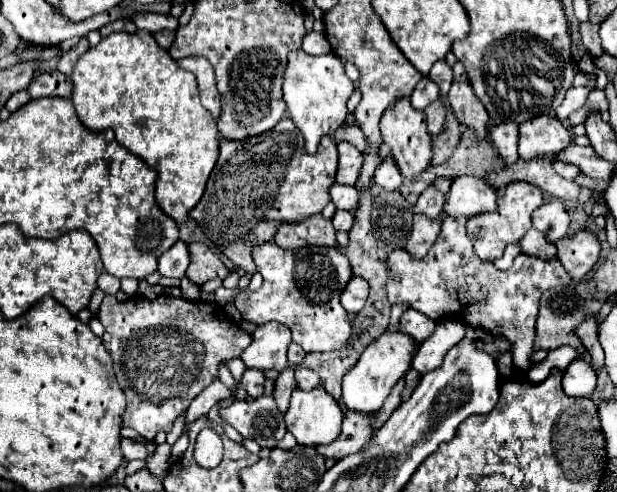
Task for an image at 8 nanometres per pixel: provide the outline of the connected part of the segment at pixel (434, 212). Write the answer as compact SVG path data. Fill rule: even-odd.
M429 185L419 197L419 201L413 205L413 209L415 213L423 213L427 217L439 217L443 203L445 203L445 197L433 185Z

